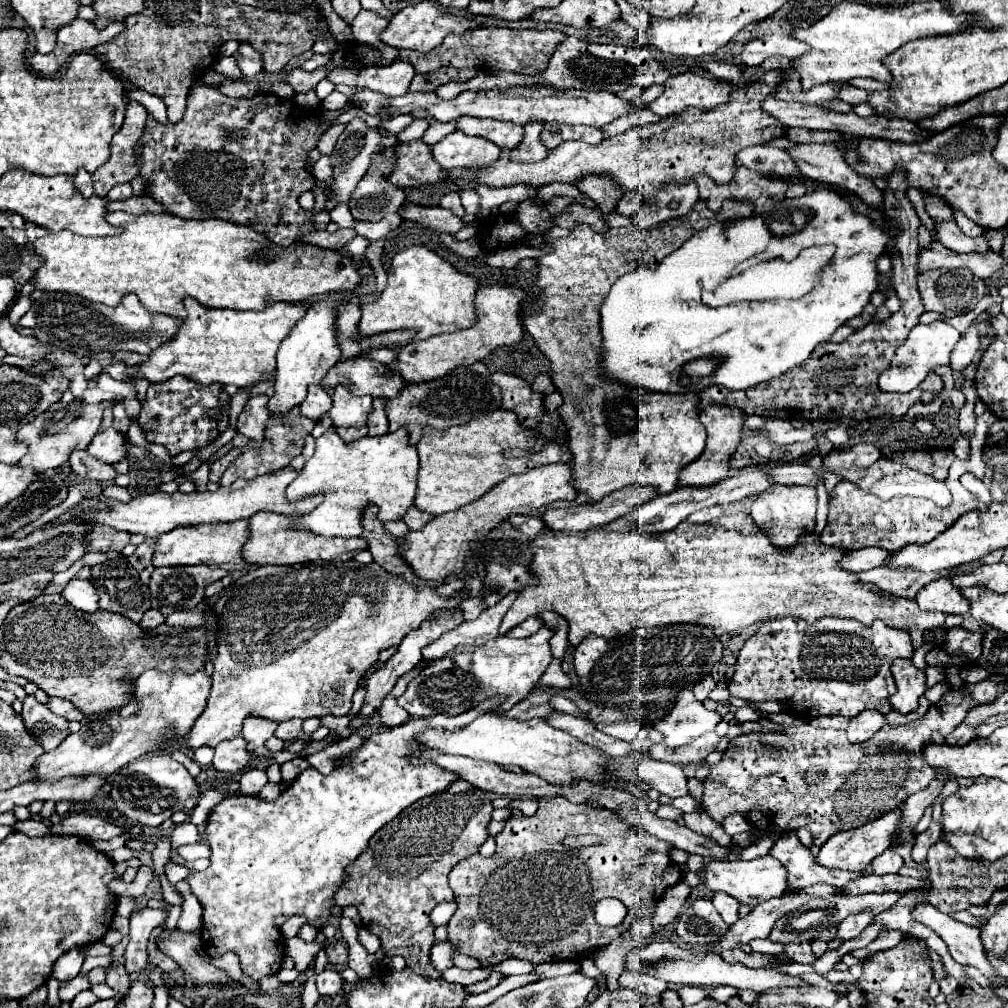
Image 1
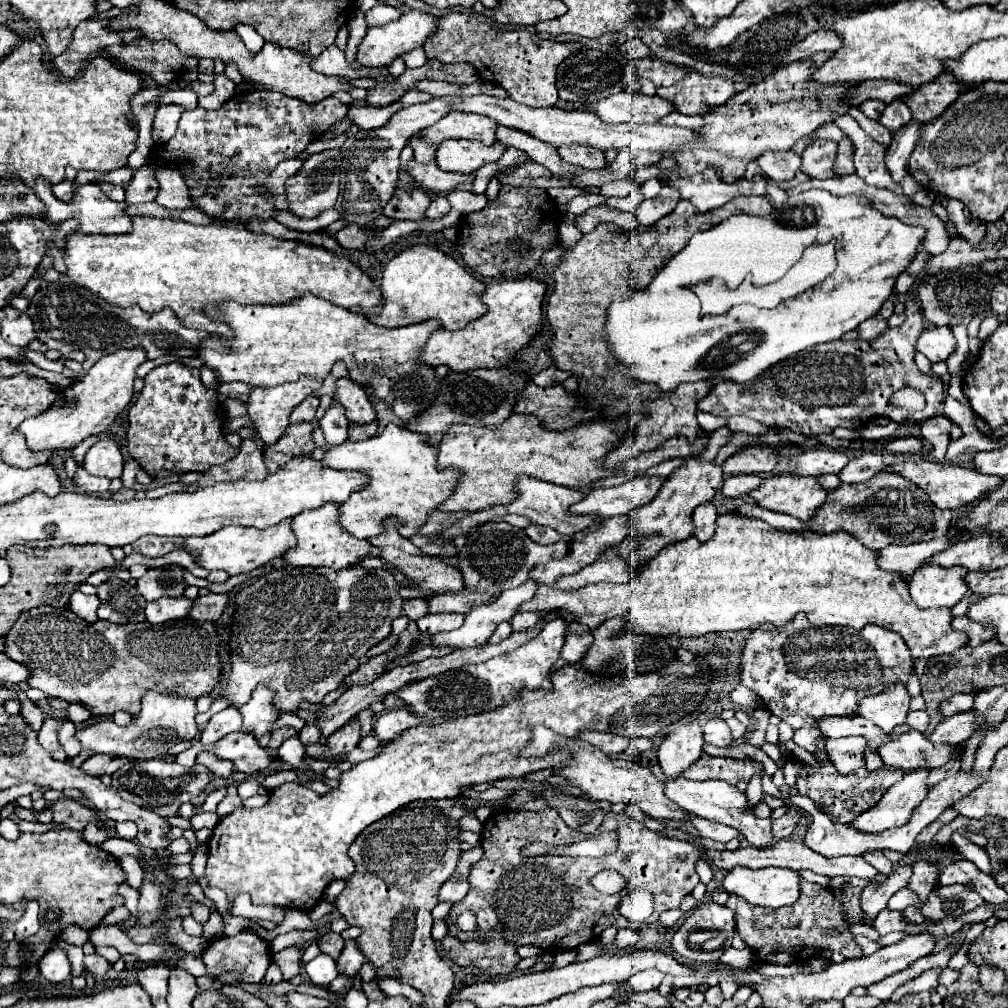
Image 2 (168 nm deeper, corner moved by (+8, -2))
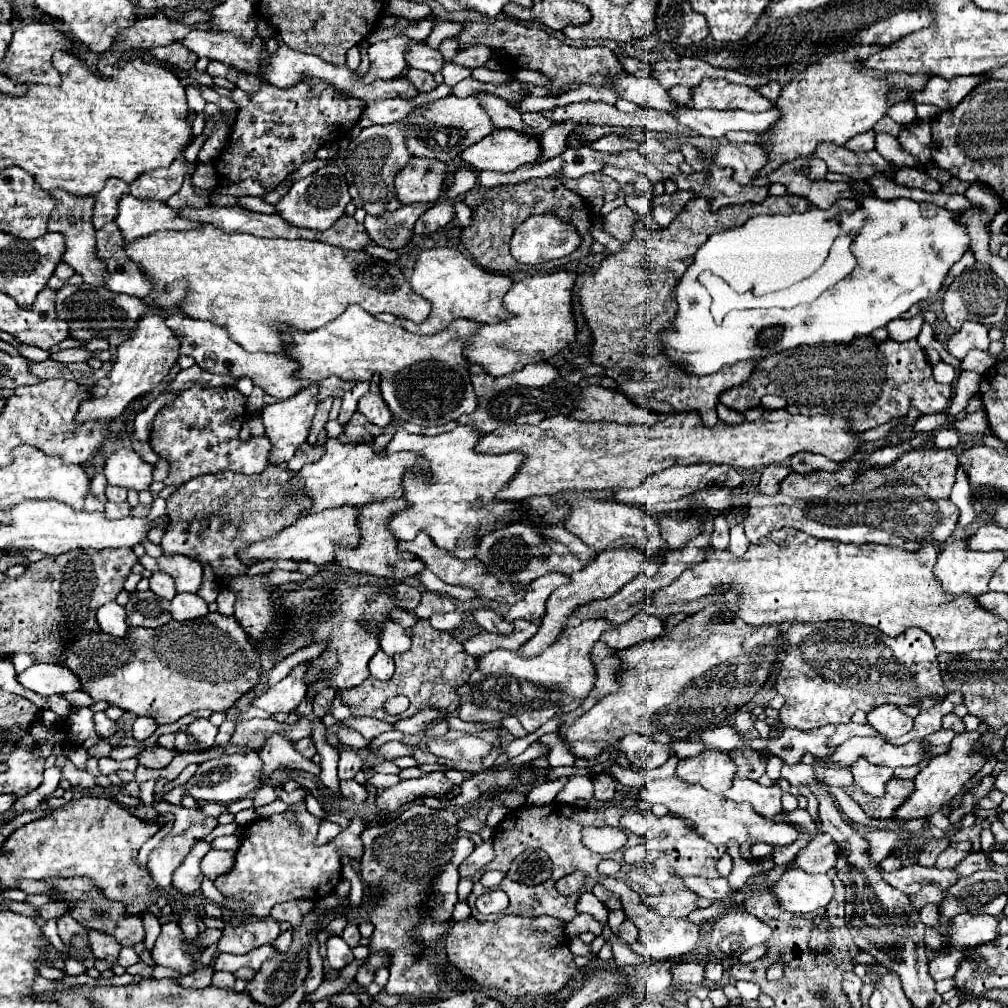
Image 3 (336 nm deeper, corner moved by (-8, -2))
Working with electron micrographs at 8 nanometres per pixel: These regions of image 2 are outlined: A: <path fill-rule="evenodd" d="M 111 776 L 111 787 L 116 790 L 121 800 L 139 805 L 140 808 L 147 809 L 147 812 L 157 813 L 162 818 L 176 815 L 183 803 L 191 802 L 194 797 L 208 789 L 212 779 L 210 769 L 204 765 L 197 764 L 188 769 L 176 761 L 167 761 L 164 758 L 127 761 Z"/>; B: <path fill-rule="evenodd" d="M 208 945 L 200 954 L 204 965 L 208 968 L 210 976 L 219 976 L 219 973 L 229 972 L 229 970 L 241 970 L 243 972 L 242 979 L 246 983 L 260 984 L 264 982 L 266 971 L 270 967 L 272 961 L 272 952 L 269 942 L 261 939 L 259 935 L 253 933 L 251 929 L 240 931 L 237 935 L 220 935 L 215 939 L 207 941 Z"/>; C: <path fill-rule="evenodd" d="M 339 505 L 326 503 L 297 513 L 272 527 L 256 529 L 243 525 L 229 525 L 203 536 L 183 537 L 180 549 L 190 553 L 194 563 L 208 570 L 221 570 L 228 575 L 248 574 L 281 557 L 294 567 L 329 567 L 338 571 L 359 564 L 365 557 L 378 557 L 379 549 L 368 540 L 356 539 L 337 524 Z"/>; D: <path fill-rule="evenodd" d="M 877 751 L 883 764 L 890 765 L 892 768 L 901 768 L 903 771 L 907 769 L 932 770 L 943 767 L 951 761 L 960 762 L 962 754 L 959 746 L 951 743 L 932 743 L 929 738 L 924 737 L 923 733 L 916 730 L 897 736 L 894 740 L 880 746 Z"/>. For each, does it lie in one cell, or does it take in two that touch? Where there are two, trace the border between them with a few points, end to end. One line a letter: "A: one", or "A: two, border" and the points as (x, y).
A: one
B: one
C: two, border (291, 518), (290, 527), (294, 537), (294, 544), (281, 557)
D: one

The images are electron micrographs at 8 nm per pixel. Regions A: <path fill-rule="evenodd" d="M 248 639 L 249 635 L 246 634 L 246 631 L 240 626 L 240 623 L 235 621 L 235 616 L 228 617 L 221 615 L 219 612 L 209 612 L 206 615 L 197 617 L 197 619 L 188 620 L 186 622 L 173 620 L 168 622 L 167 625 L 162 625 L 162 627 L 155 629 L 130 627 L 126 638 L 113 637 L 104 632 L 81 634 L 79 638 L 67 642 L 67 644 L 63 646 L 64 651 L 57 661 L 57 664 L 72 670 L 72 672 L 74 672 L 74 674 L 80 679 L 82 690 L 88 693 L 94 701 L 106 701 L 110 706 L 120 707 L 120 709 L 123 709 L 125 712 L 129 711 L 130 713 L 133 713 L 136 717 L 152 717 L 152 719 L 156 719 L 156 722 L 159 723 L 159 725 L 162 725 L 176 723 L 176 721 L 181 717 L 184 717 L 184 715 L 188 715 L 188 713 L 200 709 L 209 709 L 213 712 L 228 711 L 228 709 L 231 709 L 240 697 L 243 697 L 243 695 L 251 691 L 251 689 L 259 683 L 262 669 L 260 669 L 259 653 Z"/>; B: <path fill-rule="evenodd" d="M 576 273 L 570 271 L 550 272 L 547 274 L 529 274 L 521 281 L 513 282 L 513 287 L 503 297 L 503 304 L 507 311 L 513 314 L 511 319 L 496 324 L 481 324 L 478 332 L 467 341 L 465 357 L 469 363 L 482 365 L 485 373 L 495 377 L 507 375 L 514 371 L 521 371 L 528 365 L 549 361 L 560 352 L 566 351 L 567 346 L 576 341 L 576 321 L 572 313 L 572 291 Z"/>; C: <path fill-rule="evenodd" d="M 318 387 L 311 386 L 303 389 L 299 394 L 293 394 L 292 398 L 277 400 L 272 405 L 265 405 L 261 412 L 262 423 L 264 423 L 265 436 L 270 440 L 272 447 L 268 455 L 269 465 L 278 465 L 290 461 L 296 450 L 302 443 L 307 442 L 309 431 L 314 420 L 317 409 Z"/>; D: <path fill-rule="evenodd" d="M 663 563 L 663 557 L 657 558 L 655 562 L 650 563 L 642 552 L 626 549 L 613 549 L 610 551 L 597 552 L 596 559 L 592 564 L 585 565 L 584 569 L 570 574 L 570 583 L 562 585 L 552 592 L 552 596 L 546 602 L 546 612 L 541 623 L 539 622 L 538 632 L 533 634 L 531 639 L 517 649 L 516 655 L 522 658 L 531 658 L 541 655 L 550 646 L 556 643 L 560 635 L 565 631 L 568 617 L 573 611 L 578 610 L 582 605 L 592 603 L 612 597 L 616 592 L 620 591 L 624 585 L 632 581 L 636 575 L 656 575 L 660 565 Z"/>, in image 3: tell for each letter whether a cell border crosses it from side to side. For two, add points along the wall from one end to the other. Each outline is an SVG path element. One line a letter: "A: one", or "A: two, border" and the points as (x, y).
A: one
B: one
C: one
D: one

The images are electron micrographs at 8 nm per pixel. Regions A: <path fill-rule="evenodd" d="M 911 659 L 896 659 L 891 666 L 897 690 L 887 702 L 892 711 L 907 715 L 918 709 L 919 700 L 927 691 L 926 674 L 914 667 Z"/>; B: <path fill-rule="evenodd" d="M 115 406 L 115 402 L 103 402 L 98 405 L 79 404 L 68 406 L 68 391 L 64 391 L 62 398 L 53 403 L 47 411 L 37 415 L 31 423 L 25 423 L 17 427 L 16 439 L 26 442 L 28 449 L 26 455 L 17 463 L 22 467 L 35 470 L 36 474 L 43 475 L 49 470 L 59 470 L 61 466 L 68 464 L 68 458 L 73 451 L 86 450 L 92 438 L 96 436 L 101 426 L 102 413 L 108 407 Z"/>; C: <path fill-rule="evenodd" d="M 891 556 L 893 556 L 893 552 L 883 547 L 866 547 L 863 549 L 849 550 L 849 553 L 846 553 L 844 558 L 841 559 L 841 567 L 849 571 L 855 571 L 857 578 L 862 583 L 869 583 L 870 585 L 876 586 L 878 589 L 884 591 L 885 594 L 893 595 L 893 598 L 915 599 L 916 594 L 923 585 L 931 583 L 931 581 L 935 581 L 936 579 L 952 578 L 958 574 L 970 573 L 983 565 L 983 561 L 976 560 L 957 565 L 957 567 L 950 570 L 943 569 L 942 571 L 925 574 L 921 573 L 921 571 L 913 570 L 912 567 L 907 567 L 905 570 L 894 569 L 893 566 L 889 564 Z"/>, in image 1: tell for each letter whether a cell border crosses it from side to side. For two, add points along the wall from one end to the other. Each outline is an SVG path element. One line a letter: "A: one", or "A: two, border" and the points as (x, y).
A: one
B: one
C: two, border (888, 564), (862, 570), (857, 574)

